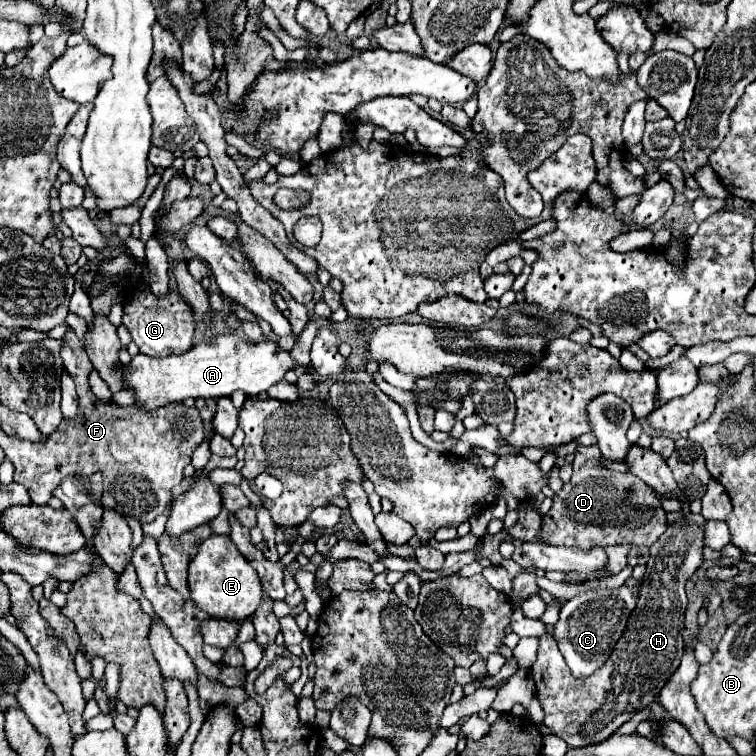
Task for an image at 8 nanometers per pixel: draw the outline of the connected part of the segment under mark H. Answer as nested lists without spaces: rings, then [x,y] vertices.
[[[688,513],[678,523],[668,527],[662,537],[650,547],[648,571],[642,579],[640,597],[632,611],[628,625],[612,649],[608,661],[590,677],[572,677],[554,637],[546,632],[546,625],[526,617],[520,608],[515,609],[510,627],[519,637],[539,638],[536,663],[530,675],[536,683],[536,695],[544,709],[544,725],[564,739],[568,747],[586,747],[608,739],[620,725],[630,721],[638,711],[648,707],[678,669],[684,653],[684,611],[686,611],[686,581],[702,563],[704,543],[704,517]]]

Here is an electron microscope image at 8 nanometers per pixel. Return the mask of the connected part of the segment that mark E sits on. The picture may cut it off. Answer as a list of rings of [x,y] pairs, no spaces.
[[[210,535],[198,545],[198,553],[188,565],[188,587],[192,601],[216,619],[244,621],[262,601],[262,583],[258,573],[236,549],[228,535]]]

